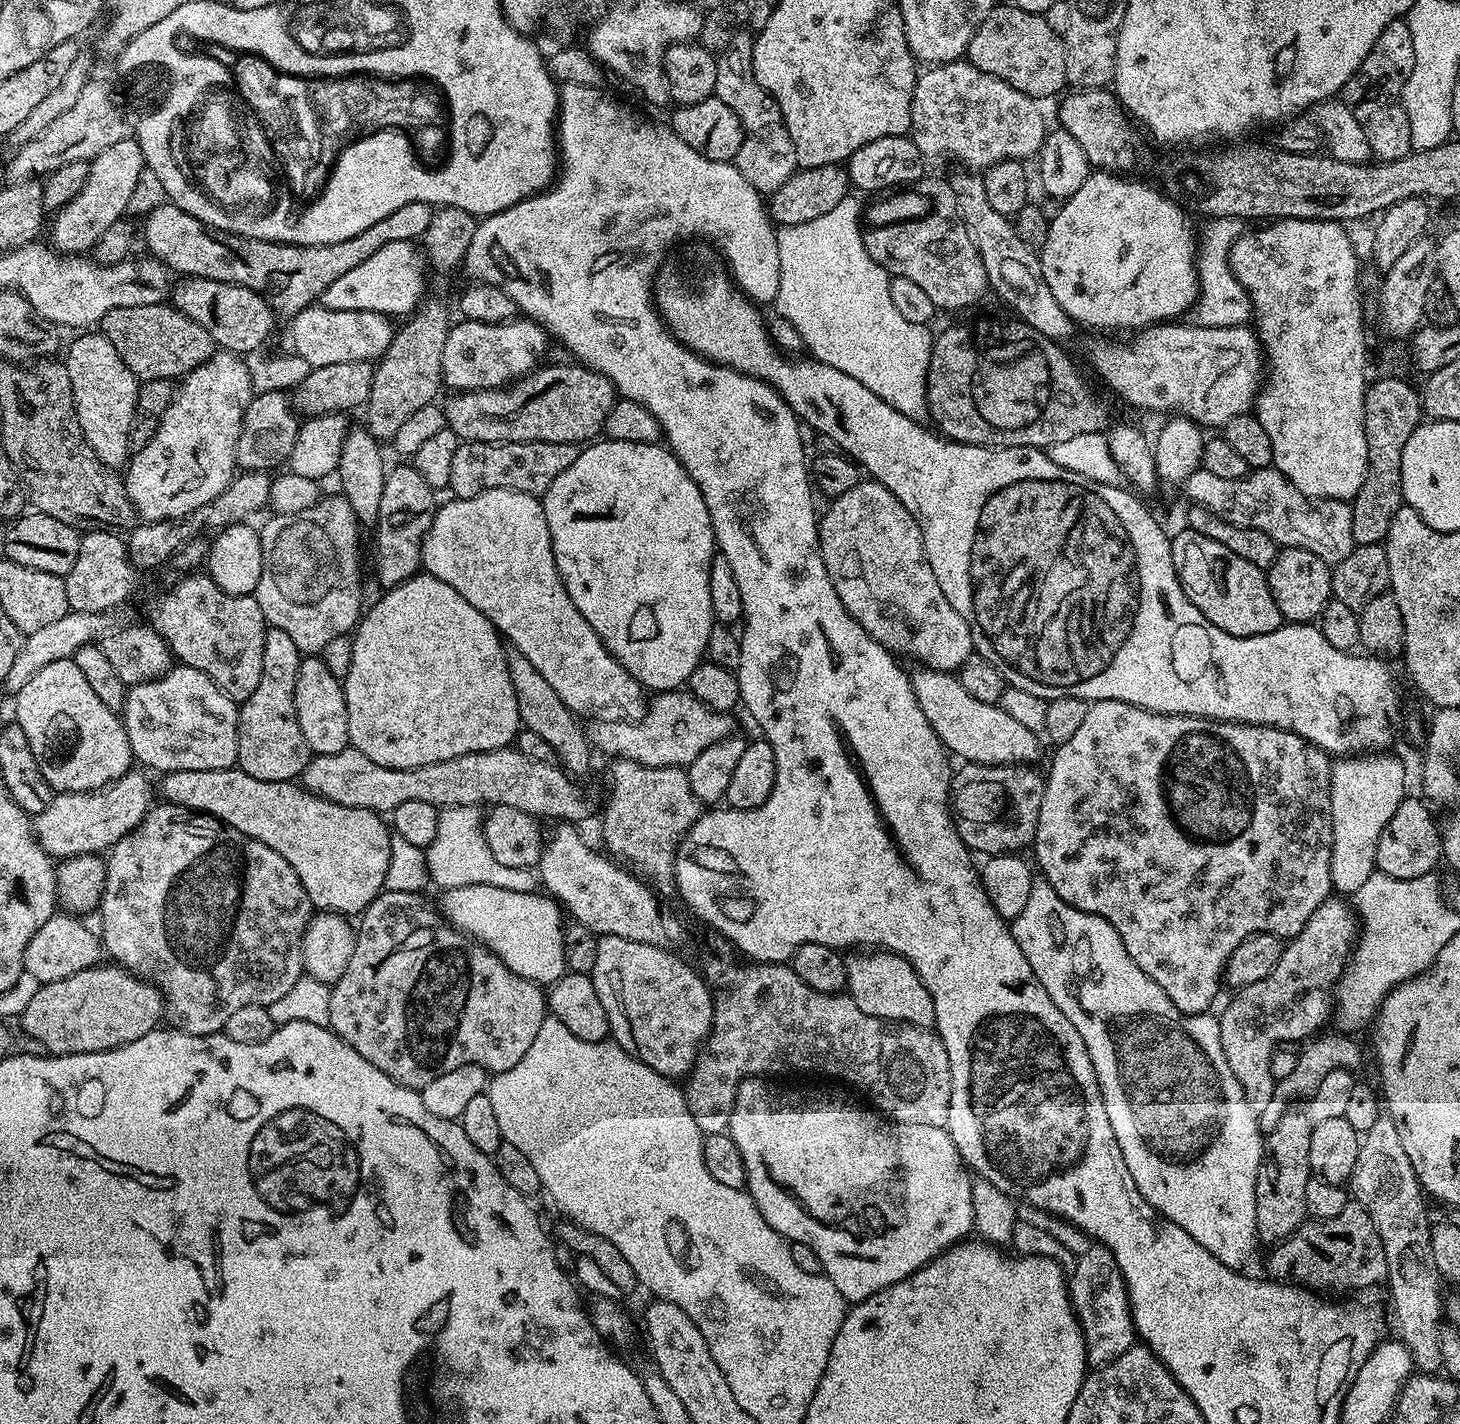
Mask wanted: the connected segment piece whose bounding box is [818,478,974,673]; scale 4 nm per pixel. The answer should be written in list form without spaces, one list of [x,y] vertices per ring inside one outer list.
[[[871,478],[861,479],[846,490],[846,494],[835,497],[828,509],[823,509],[818,520],[820,529],[820,553],[826,566],[826,574],[830,574],[830,582],[834,582],[834,590],[838,598],[842,598],[842,606],[848,613],[878,642],[893,654],[900,654],[904,647],[923,667],[933,668],[939,672],[955,673],[966,662],[966,658],[974,655],[970,626],[950,602],[946,602],[946,594],[942,594],[942,586],[938,586],[938,578],[934,578],[934,570],[930,570],[930,562],[926,558],[926,550],[922,542],[922,530],[918,522],[902,506],[902,502],[886,486]]]

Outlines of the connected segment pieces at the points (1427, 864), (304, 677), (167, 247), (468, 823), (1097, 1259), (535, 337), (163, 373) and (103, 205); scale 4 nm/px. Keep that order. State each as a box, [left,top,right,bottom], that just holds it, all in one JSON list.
[[1376,795,1442,878],[294,654,349,755],[142,202,434,318],[425,806,538,892],[1068,1246,1137,1365],[442,318,550,392],[99,303,218,381],[50,138,145,254]]

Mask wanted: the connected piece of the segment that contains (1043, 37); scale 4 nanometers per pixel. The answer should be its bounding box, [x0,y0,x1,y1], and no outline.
[966,3,1068,98]

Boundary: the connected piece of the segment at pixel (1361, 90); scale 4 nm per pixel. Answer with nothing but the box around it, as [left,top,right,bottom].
[1343,18,1414,161]

